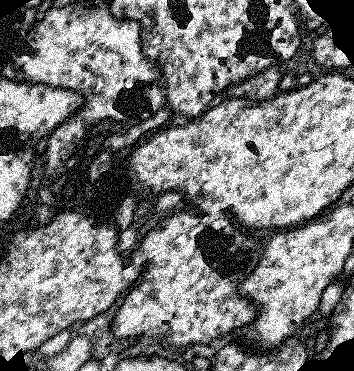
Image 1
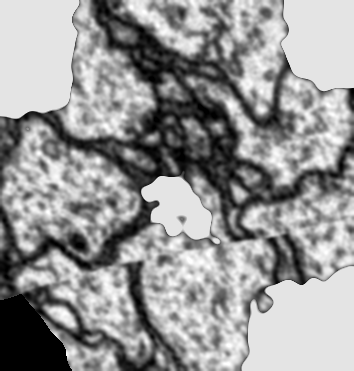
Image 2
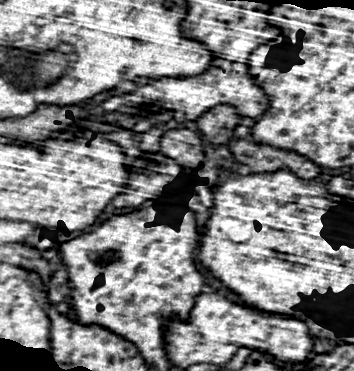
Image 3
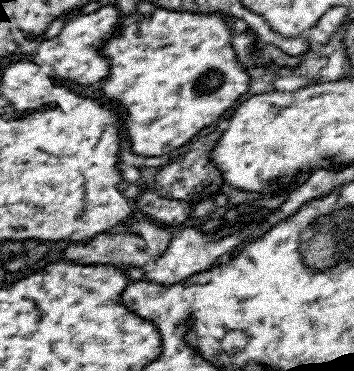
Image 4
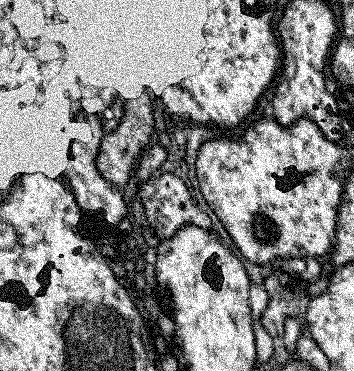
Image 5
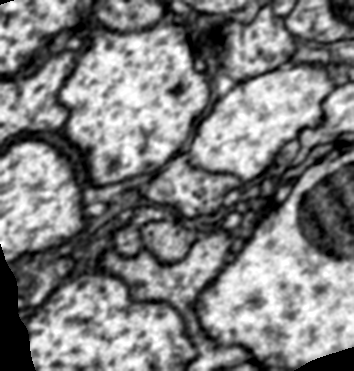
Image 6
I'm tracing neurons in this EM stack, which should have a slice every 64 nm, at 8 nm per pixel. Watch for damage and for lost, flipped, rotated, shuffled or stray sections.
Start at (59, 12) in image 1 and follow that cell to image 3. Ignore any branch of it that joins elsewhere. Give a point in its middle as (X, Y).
(231, 27)

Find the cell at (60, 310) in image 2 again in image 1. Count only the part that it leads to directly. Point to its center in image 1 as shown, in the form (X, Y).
(331, 297)

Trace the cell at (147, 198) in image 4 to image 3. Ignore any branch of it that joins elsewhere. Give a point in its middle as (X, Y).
(183, 146)

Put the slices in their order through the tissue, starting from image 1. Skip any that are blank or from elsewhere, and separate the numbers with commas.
1, 2, 3, 4, 5, 6

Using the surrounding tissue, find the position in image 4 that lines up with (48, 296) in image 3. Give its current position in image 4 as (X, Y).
(255, 27)

